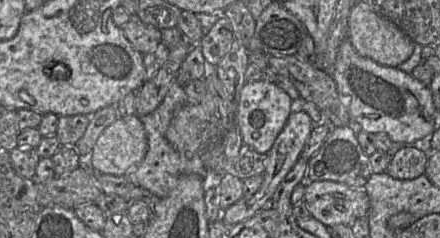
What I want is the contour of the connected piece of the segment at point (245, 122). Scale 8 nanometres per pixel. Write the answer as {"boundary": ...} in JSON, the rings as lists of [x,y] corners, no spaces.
{"boundary":[[[262,79],[246,81],[241,90],[237,109],[237,124],[243,142],[259,153],[268,153],[292,113],[292,101],[291,97],[275,83]]]}

